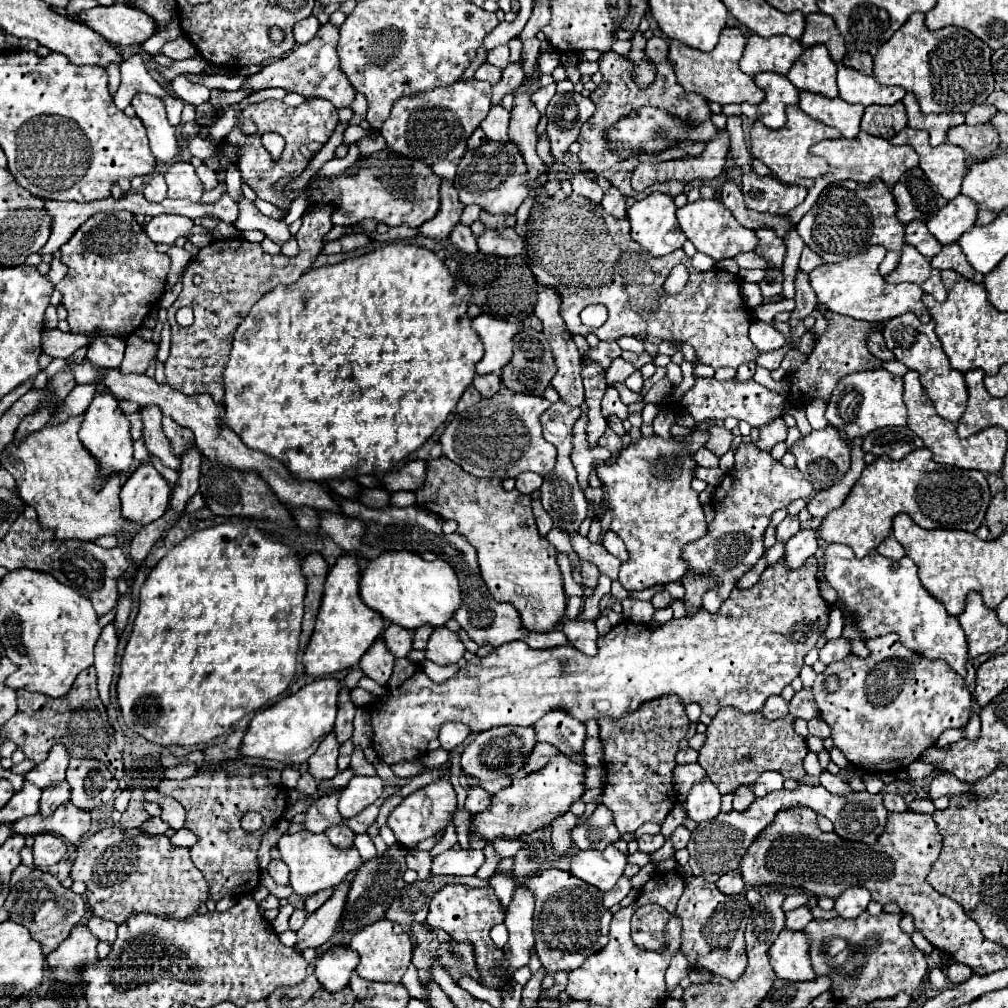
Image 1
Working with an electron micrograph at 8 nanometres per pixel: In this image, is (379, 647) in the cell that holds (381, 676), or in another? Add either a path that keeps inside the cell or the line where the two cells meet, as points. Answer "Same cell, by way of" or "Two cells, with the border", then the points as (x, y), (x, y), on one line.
Same cell, by way of (379, 676)

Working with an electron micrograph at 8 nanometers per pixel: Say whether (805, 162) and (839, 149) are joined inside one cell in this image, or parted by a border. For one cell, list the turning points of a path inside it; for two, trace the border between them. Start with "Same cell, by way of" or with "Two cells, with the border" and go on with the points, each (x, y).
Two cells, with the border (814, 180), (827, 173), (828, 163), (822, 157), (813, 155), (810, 152), (810, 148), (821, 141), (840, 139), (842, 136)

